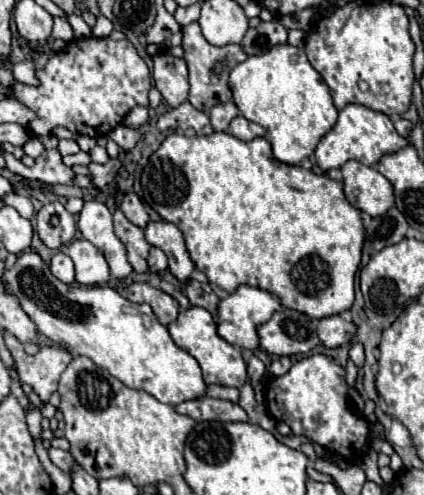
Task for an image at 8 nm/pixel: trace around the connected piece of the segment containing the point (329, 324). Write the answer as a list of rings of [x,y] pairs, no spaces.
[[[340,315],[324,317],[318,323],[318,337],[326,347],[340,347],[350,343],[356,335],[356,325],[352,321],[344,321]]]

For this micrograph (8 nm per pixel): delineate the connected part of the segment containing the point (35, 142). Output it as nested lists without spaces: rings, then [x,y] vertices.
[[[32,137],[32,139],[23,146],[23,150],[25,154],[36,159],[45,151],[45,147],[36,137]]]

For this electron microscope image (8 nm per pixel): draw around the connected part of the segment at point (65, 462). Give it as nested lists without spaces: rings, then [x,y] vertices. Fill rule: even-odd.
[[[48,447],[48,457],[50,461],[60,467],[64,473],[70,473],[72,465],[74,465],[74,459],[70,455],[70,451],[62,451],[62,449],[56,449],[56,447]]]

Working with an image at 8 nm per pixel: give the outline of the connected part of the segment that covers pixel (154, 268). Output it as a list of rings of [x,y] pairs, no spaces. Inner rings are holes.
[[[152,247],[150,257],[148,257],[148,265],[150,265],[150,273],[162,273],[168,267],[168,259],[166,259],[164,251],[158,247]]]

